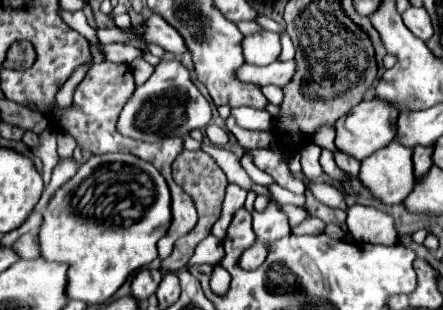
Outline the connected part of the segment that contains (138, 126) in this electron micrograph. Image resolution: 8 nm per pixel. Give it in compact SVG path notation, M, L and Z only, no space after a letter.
M161 60L153 76L143 86L137 86L135 94L125 104L117 128L123 136L143 142L159 142L169 136L185 136L195 128L203 130L209 120L211 106L191 82L189 70L179 60Z

